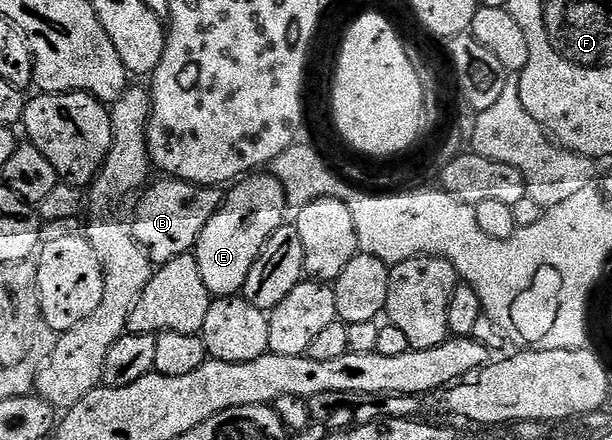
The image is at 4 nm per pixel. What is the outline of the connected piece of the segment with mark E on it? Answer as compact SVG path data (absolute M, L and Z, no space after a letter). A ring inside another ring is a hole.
M249 174L239 182L231 185L230 191L225 195L223 204L206 222L206 230L198 238L194 255L198 262L198 270L202 270L202 282L206 282L206 290L212 293L213 297L234 296L244 291L244 283L254 266L256 259L260 257L260 251L266 246L269 238L276 233L279 228L285 227L284 215L290 212L288 206L288 195L284 193L284 188L271 174Z

